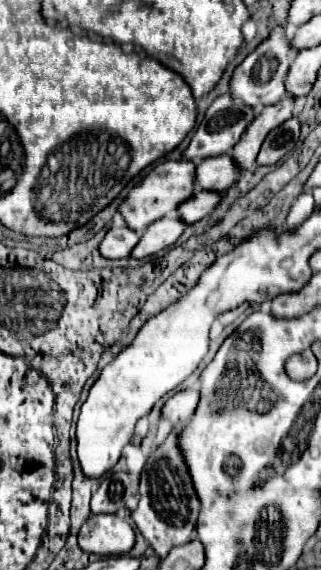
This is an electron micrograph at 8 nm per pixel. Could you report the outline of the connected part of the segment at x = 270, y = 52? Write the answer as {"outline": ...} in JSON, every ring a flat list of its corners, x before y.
{"outline":[[273,29,269,39,265,39,253,53,249,53,245,57,245,61,233,71,233,77,229,81,229,95,233,95,235,99,241,99,243,103,249,103,249,107,257,107,257,109,277,103,285,93,283,79,289,69,289,59,287,59,289,53,291,53,291,47,285,39,285,31]]}

